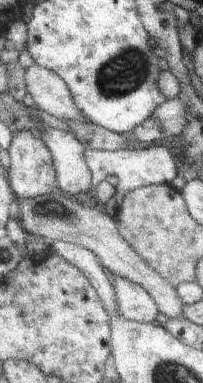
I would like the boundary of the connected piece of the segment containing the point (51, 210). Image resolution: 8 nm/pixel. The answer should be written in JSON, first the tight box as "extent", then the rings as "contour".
{"extent":[19,193,186,319],"contour":[[[52,193],[19,199],[19,222],[26,230],[26,235],[40,237],[48,242],[59,240],[72,242],[90,249],[110,274],[138,283],[148,291],[162,315],[168,319],[182,319],[186,305],[178,289],[136,253],[136,249],[120,234],[115,219],[95,207],[86,207],[70,198]]]}

